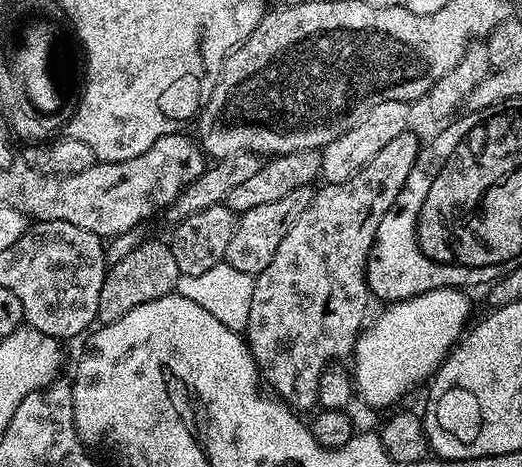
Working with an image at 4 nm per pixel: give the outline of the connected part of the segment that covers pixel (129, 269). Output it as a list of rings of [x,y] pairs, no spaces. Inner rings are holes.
[[[154,239],[147,243],[139,242],[132,253],[108,267],[104,285],[100,285],[97,322],[104,324],[120,321],[120,317],[124,317],[128,309],[136,309],[136,305],[144,305],[171,294],[178,286],[178,277],[176,257],[172,257],[169,242],[157,243]]]

